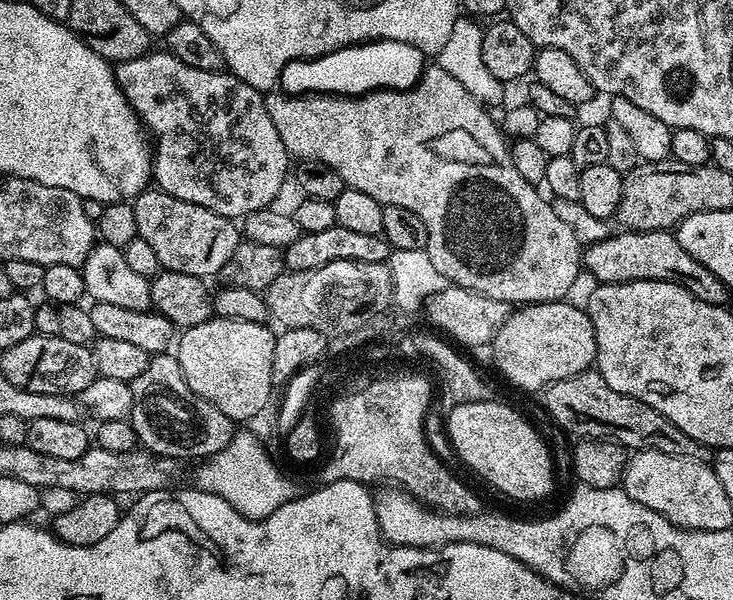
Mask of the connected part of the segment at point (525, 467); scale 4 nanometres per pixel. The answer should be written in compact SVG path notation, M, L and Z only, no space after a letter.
M499 398L483 400L482 402L462 402L461 404L453 403L452 409L446 412L447 433L450 443L452 443L455 455L458 457L459 463L462 462L472 472L477 472L486 483L492 488L497 488L504 496L509 496L512 500L544 500L552 492L552 456L548 453L548 448L544 445L542 437L536 433L536 428L523 416L520 412L515 412L508 404L503 404Z

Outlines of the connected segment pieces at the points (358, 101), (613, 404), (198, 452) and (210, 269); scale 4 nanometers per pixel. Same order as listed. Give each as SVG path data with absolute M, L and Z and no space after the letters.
M439 62L429 63L417 84L404 91L383 90L357 96L321 94L290 96L284 91L273 90L265 95L264 101L266 114L270 114L270 122L274 122L278 135L282 137L282 146L286 146L289 157L296 159L297 156L297 161L300 162L320 160L342 177L345 188L362 190L362 194L370 194L370 198L374 198L382 205L403 206L405 210L418 214L418 218L422 218L423 224L426 225L428 235L426 251L430 262L434 262L438 274L442 274L449 285L486 294L486 298L498 298L498 302L506 302L509 306L527 306L564 300L567 292L575 286L580 272L582 276L582 245L574 230L570 230L570 226L566 226L566 222L562 222L562 218L554 214L551 203L547 199L544 201L545 193L537 185L526 182L522 174L518 174L518 169L512 161L509 141L501 125L497 121L496 124L492 121L493 113L476 101L474 95L470 94L449 71L444 70Z
M589 370L582 374L574 374L570 378L562 378L543 389L544 408L552 415L552 420L560 428L573 432L573 437L590 440L613 440L621 444L625 450L649 452L658 450L662 454L678 454L686 458L707 461L710 449L698 443L690 434L682 434L670 418L666 418L654 406L646 406L646 402L638 402L638 398L630 398L626 394L618 394L606 383L600 373Z
M153 355L146 370L142 370L142 374L130 383L134 394L130 421L136 431L136 439L155 455L170 456L181 462L199 461L218 454L218 450L226 447L238 431L237 425L222 414L218 406L206 402L206 398L190 390L175 355Z
M149 186L139 192L131 201L136 222L138 222L138 237L146 241L154 249L161 269L178 274L190 274L201 278L215 277L230 262L230 254L242 243L242 232L236 228L229 217L214 214L214 210L206 210L206 206L194 206L194 202L182 202L182 198L174 198L174 194L161 192L155 186Z

